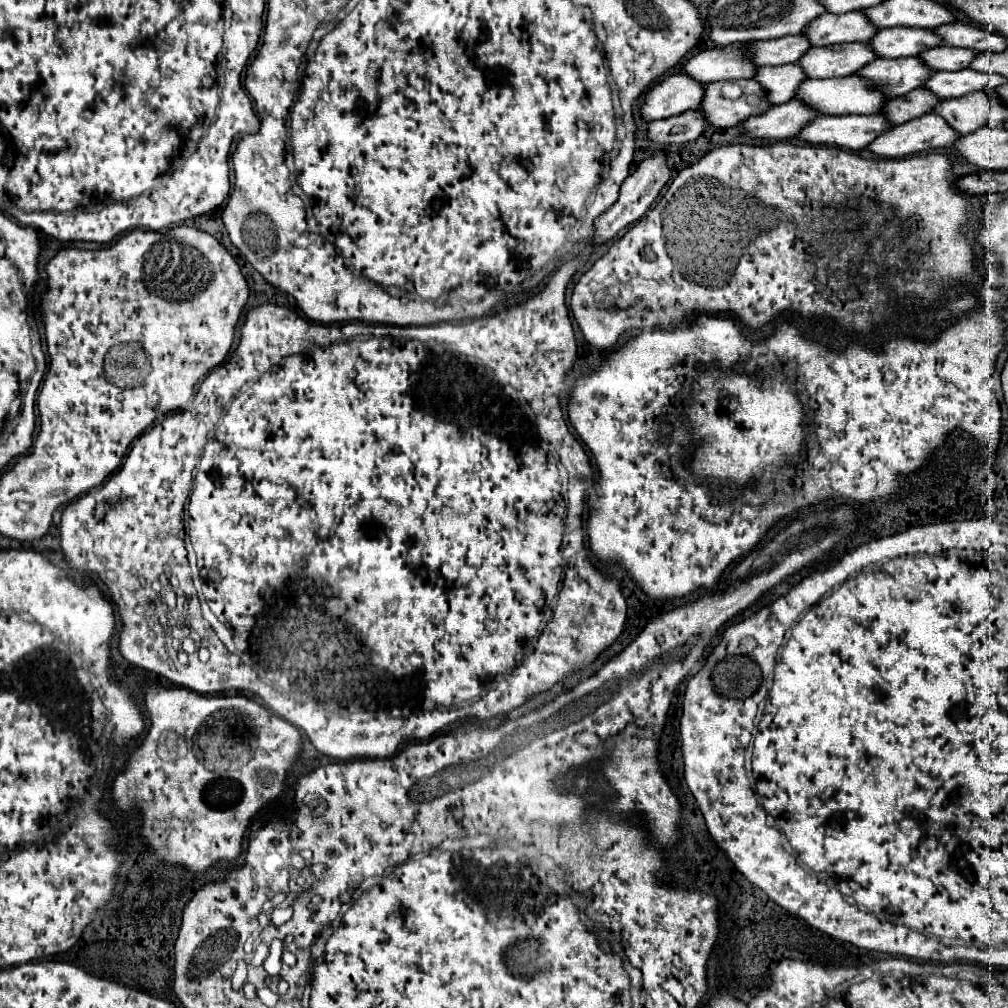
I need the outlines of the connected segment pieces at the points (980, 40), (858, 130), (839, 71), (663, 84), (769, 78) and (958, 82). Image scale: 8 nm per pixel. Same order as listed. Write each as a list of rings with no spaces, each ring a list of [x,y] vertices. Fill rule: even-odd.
[[[953,22],[953,24],[943,24],[935,28],[933,32],[943,40],[945,46],[969,48],[969,50],[979,50],[979,52],[1005,50],[1005,38],[993,32],[987,32],[985,28],[975,28],[973,24]],[[991,46],[997,46],[997,48],[991,48]]]
[[[879,114],[869,116],[817,116],[795,136],[815,146],[839,146],[863,150],[875,136],[891,128]]]
[[[835,44],[831,48],[809,48],[797,64],[807,78],[835,78],[851,76],[863,64],[877,58],[865,44]]]
[[[681,74],[667,76],[659,84],[653,84],[645,94],[639,110],[641,118],[645,122],[653,122],[693,110],[699,104],[699,92],[703,92],[703,84],[695,84]]]
[[[797,64],[759,66],[753,80],[765,90],[769,104],[785,104],[795,96],[795,88],[803,82],[803,72]]]
[[[965,68],[965,70],[957,70],[957,72],[935,72],[933,76],[929,76],[923,82],[923,88],[931,90],[941,100],[947,100],[947,98],[965,96],[967,92],[983,90],[989,84],[999,86],[1003,82],[1007,82],[1007,78],[989,76],[983,72],[975,72],[971,68]]]

